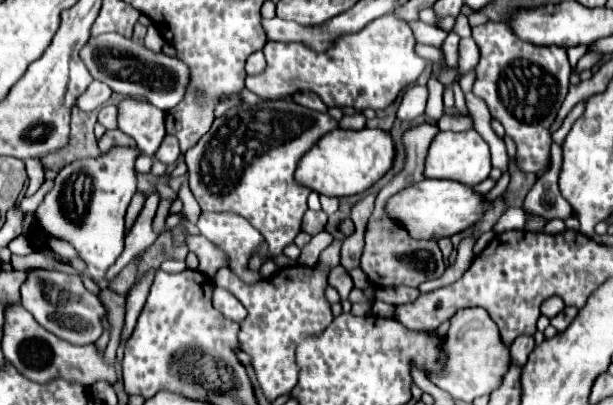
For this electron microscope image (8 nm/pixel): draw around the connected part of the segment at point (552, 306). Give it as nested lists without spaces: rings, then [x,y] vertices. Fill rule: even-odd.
[[[550,296],[550,298],[548,298],[546,302],[542,302],[542,306],[540,306],[542,314],[548,316],[548,318],[554,318],[558,312],[562,312],[562,308],[564,308],[564,302],[562,302],[560,296]]]

